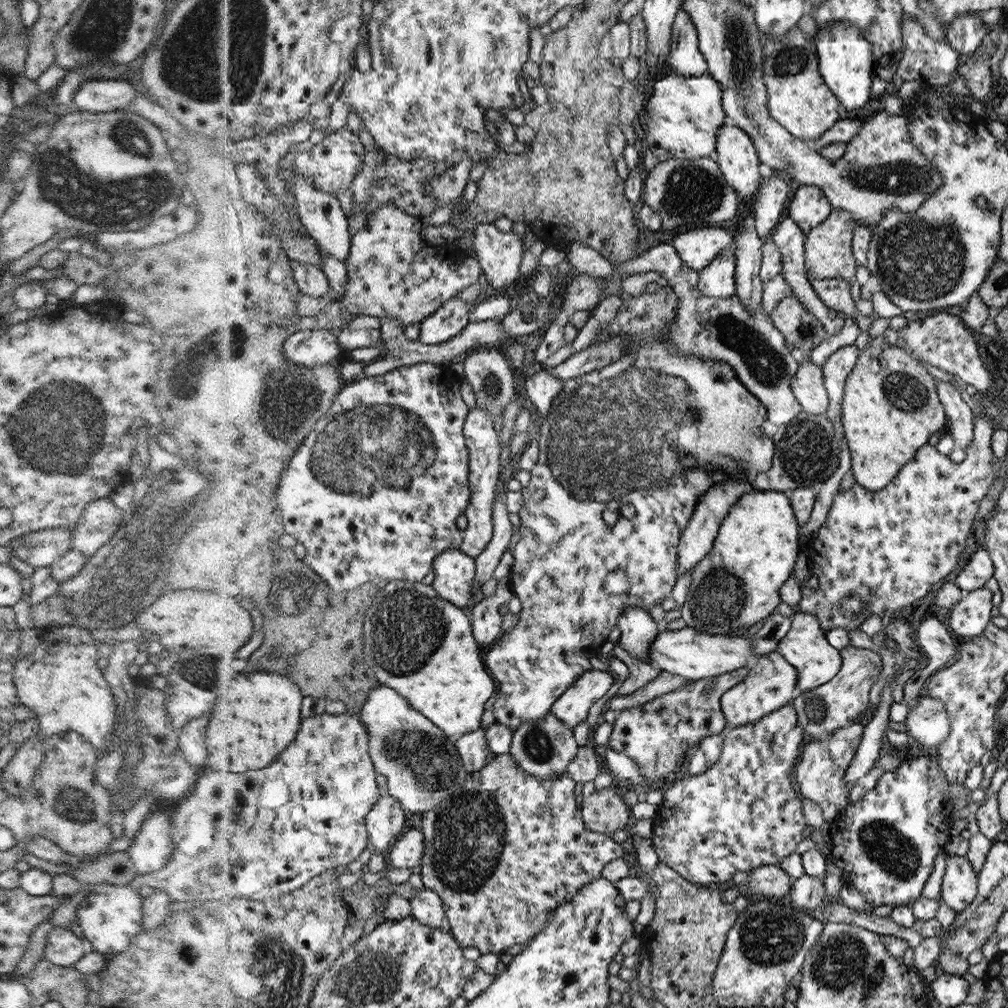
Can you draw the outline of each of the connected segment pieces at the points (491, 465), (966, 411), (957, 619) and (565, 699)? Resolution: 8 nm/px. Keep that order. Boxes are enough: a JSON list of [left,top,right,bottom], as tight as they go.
[[463,404,500,558],[935,379,975,451],[948,588,993,636],[550,669,614,728]]

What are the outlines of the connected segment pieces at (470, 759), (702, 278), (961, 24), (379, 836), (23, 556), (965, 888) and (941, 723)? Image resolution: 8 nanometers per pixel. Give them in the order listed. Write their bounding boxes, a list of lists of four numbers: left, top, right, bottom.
[[456,728,494,772],[697,248,737,297],[944,13,990,55],[368,794,409,853],[7,527,71,569],[940,856,976,912],[904,694,951,747]]

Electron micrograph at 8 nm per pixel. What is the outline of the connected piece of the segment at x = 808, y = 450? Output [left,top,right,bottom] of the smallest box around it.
[753,411,839,492]

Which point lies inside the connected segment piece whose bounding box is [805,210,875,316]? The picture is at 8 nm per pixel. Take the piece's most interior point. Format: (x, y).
(828, 254)

